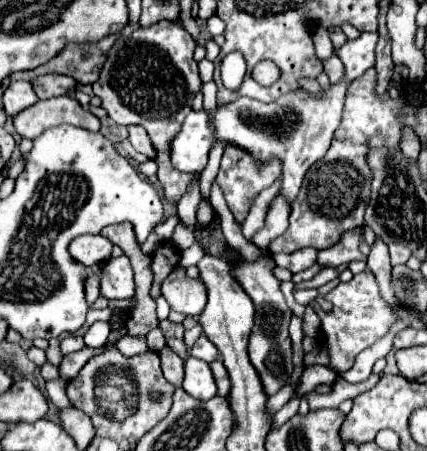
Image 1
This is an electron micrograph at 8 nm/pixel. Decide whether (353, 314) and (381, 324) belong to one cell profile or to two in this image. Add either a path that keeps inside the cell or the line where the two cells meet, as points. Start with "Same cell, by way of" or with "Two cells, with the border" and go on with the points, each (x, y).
Same cell, by way of (364, 321)

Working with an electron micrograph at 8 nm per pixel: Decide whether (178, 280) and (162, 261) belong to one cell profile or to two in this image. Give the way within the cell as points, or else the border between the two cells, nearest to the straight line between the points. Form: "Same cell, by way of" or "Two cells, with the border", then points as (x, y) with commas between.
Two cells, with the border (161, 295), (162, 283), (169, 277), (169, 274), (171, 274), (171, 272), (178, 265)

